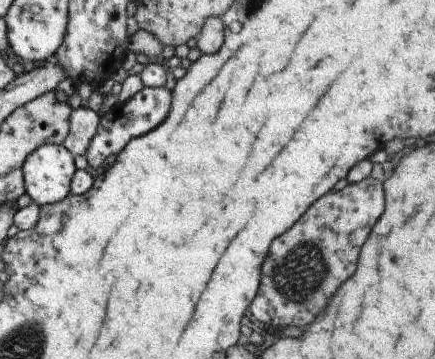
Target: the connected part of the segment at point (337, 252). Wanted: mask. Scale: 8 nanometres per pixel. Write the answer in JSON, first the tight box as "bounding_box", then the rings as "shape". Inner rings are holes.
{"bounding_box":[250,179,384,327],"shape":[[[364,179],[318,199],[298,223],[274,239],[262,265],[262,285],[250,305],[252,315],[276,327],[306,327],[328,305],[336,289],[356,271],[360,249],[384,213],[384,191],[376,179]]]}

